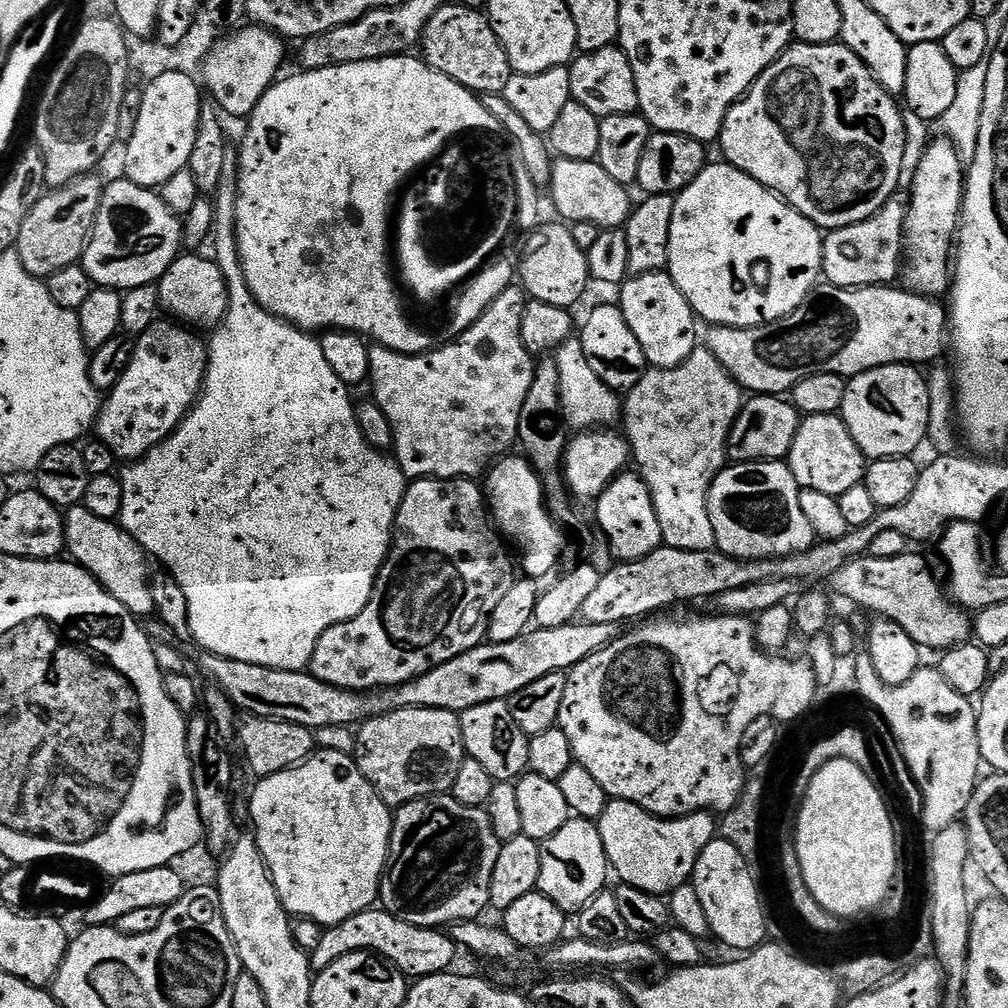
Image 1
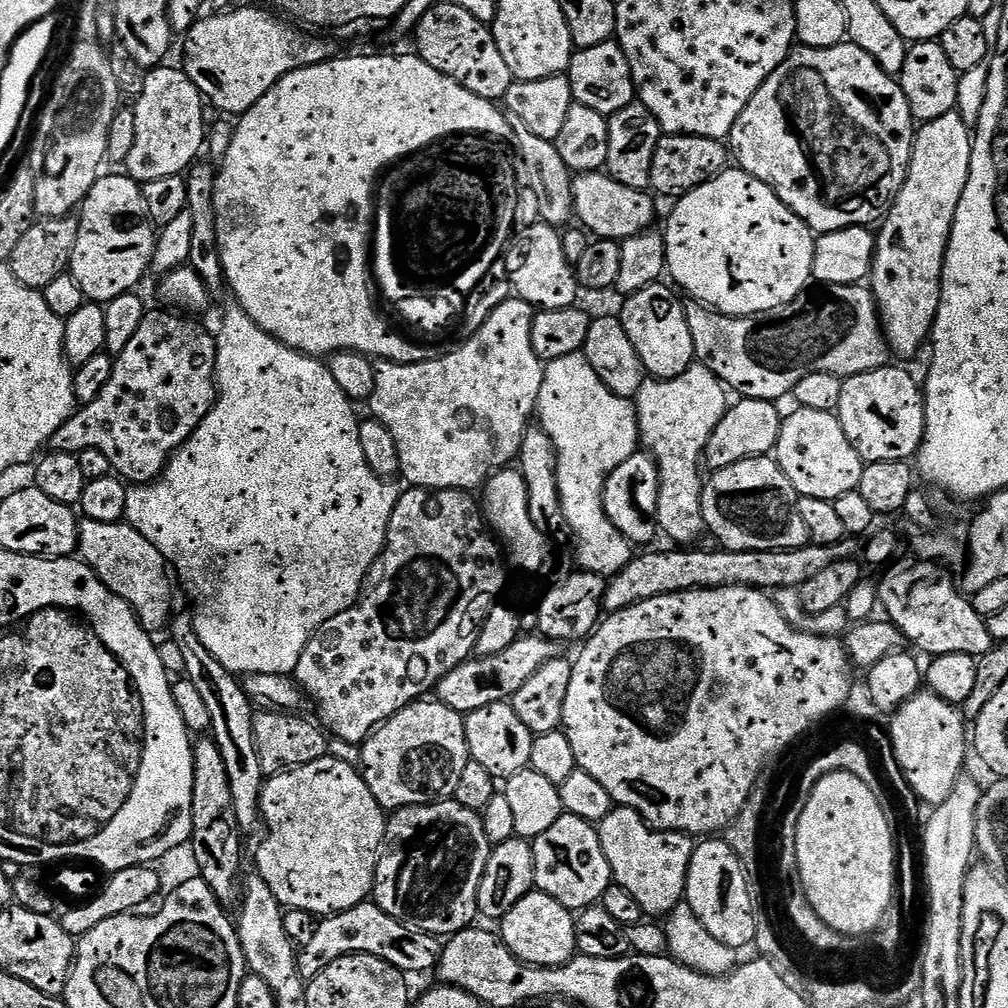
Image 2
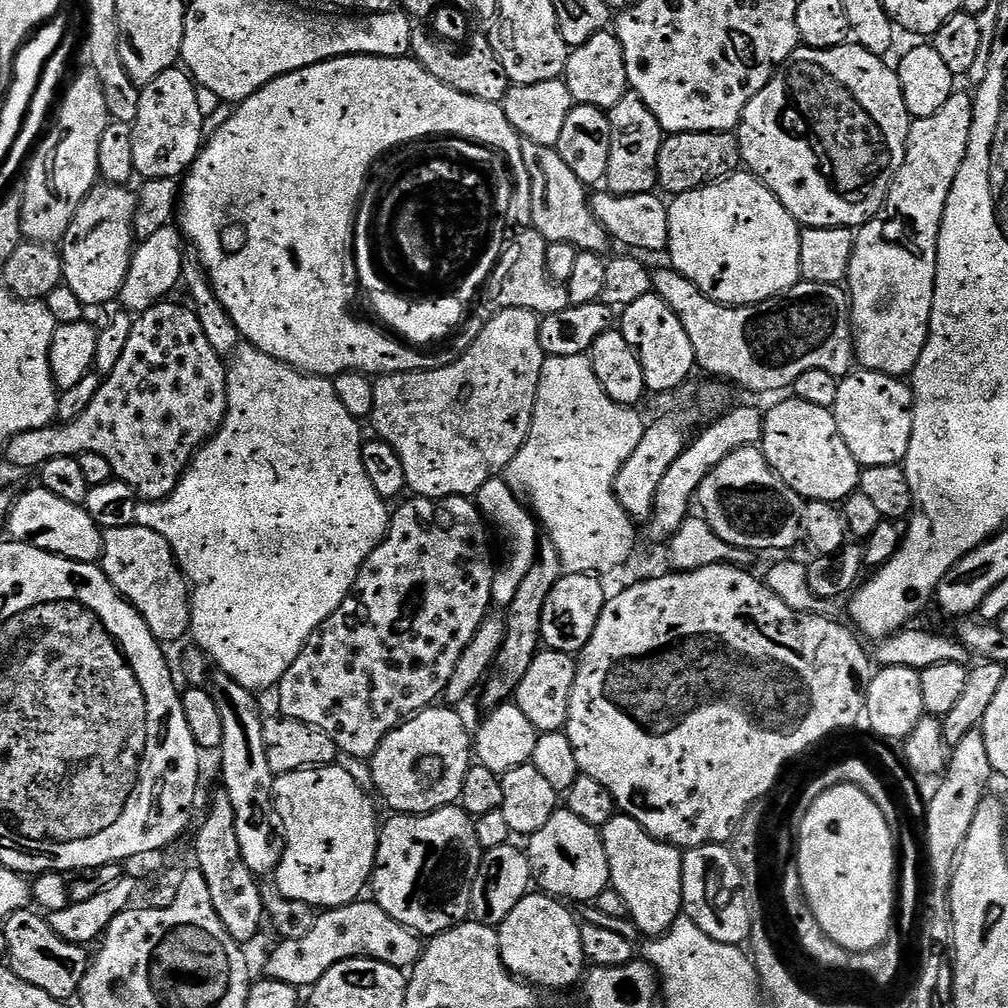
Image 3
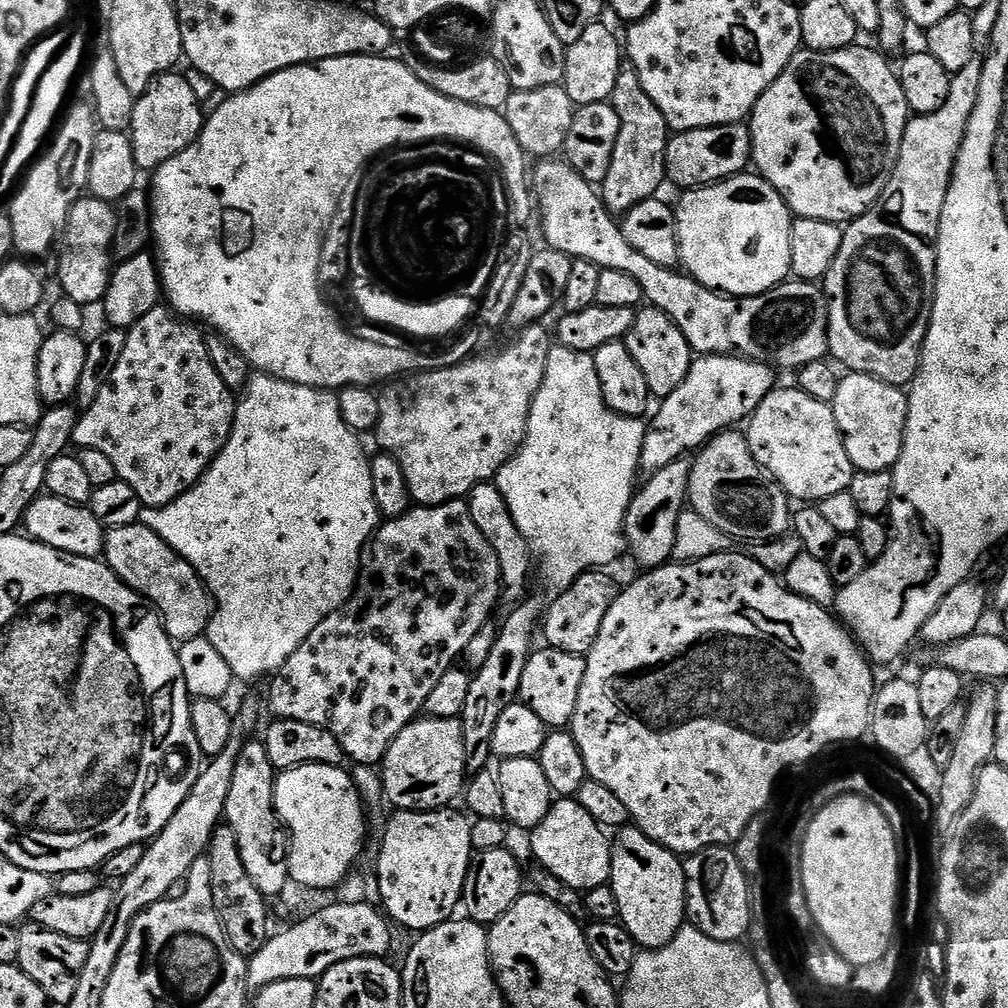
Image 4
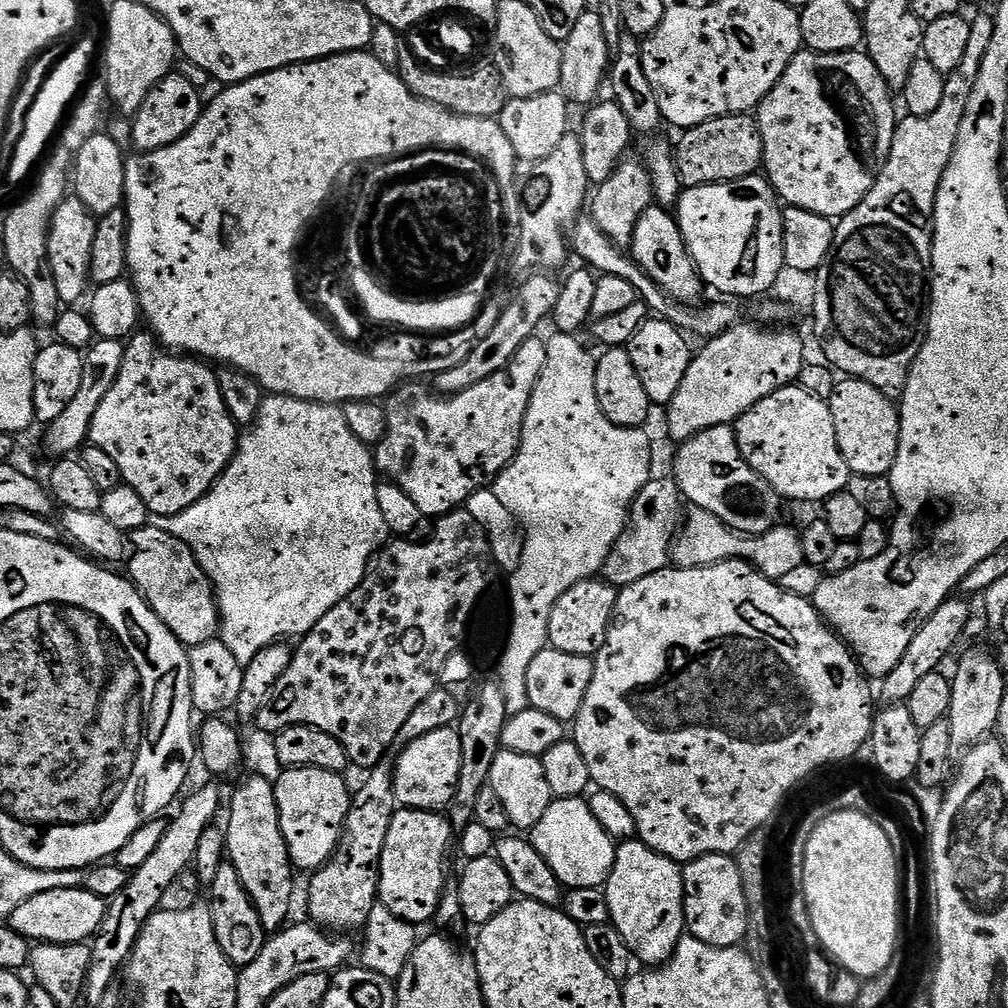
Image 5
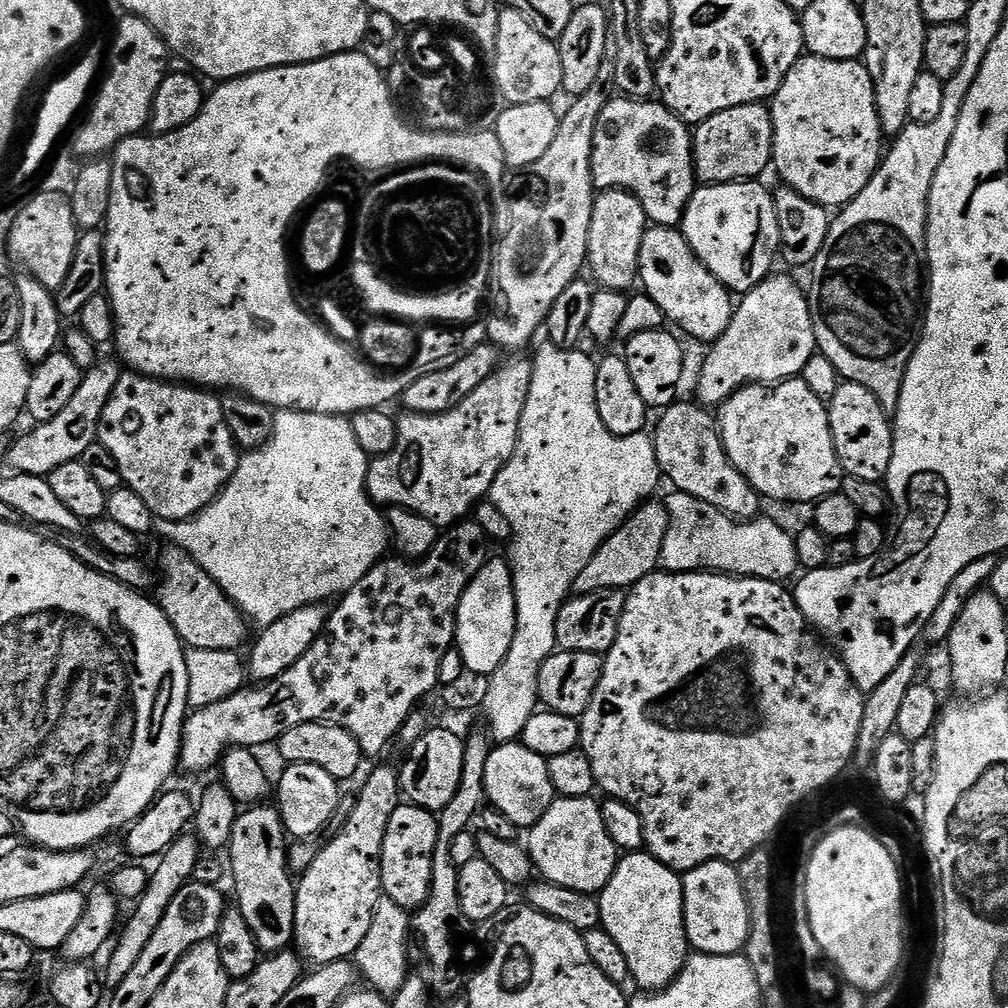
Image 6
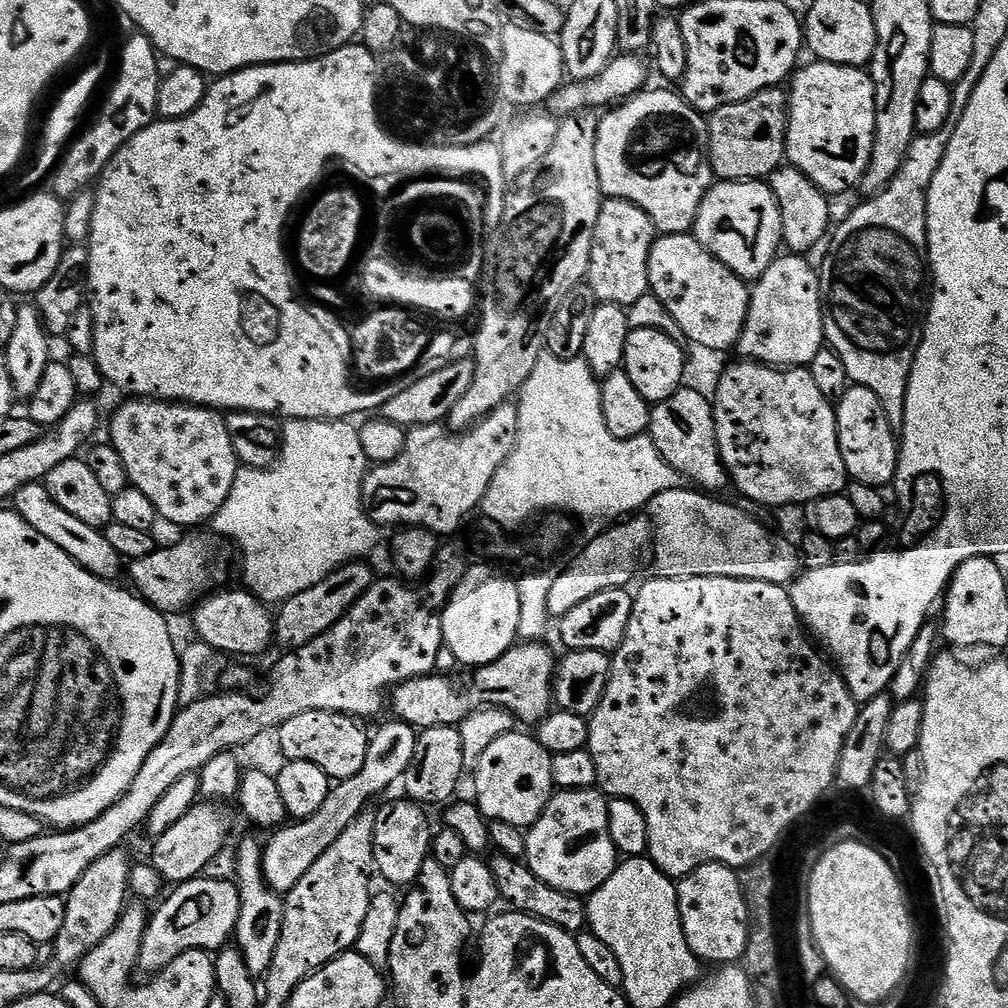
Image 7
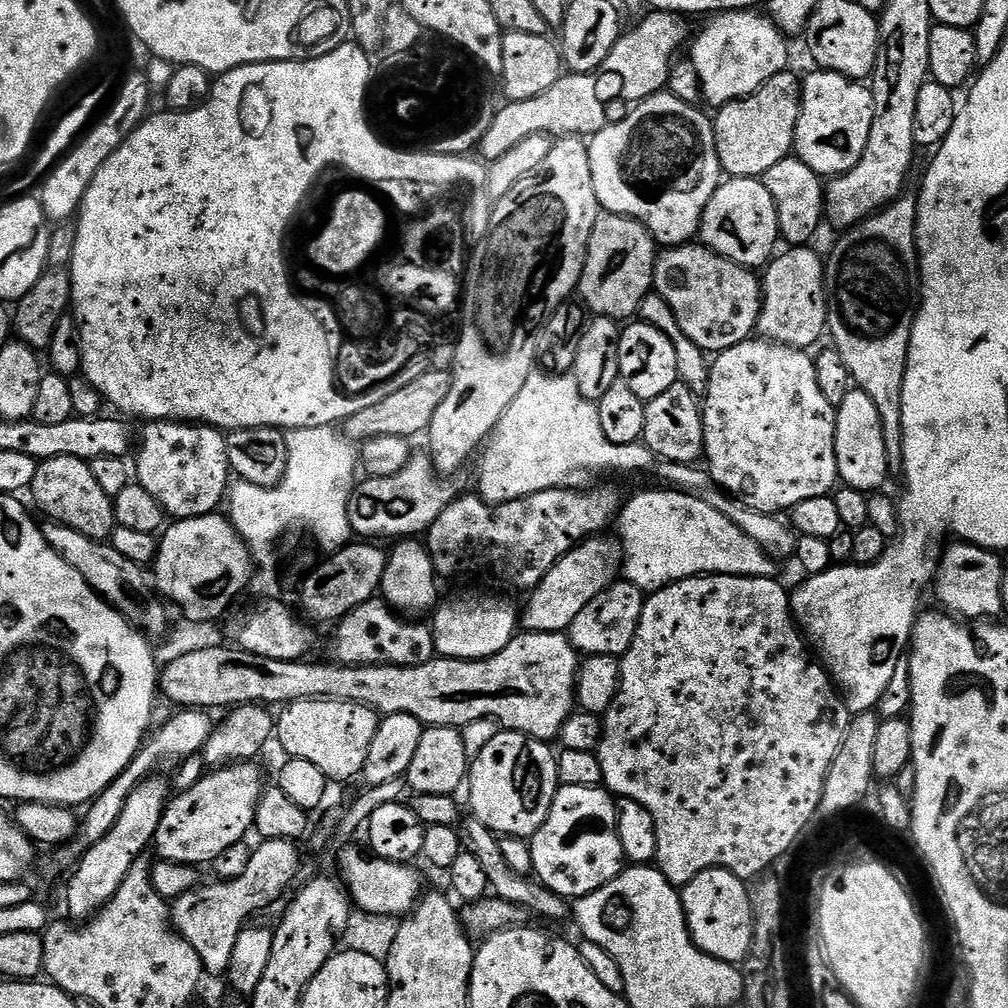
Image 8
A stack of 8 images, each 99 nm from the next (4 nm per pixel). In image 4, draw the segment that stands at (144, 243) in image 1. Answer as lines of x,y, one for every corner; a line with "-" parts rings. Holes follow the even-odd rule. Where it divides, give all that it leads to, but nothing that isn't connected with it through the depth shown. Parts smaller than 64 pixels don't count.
94,195
81,196
80,201
70,210
62,237
62,247
59,249
63,295
85,306
99,305
103,301
114,267
112,243
115,233
116,208

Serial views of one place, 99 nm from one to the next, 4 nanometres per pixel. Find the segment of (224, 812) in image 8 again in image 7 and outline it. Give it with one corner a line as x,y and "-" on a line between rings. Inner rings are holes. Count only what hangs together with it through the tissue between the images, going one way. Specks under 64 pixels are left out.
197,802
170,830
155,837
150,863
169,885
179,886
187,880
195,880
204,867
222,848
229,843
228,820
212,802

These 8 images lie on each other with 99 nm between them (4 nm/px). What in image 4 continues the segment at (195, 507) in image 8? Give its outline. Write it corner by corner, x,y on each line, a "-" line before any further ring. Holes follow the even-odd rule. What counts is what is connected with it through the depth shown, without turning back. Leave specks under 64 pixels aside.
158,306
150,310
150,314
138,318
138,322
134,322
134,326
127,329
126,347
122,349
122,359
118,362
118,366
114,366
114,374
110,374
110,382
106,382
106,386
102,386
102,394
98,394
98,398
94,398
94,402
79,413
76,422
72,444
77,449
89,448
98,450
101,454
107,454
110,462
114,462
117,477
128,483
140,495
140,503
144,508
165,508
170,502
177,500
182,493
189,492
202,479
205,470
214,462
222,446
226,446
232,433
238,400
237,397
232,397
235,396
233,389
228,388
226,382
222,382
218,370
214,370
214,362
210,362
210,354
206,350
205,333
199,330
201,331
191,319
173,312
168,306

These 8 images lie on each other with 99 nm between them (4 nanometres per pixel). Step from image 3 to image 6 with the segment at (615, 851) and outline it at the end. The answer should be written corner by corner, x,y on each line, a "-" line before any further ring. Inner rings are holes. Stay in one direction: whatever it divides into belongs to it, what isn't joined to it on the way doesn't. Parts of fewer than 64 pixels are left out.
647,851
629,852
617,863
614,874
610,878
610,882
605,886
604,891
599,893
600,902
600,927
606,930
606,934
610,934
610,938
614,938
614,942
618,942
618,947
622,950
622,955
626,958
626,966
630,966
630,974
632,975
631,983
637,984
637,989
643,990
645,993
651,994
666,988
668,985
676,981
676,976
684,969
684,964
688,961
690,955
690,945
688,935
684,929
684,881
677,873
673,872
662,862
658,862

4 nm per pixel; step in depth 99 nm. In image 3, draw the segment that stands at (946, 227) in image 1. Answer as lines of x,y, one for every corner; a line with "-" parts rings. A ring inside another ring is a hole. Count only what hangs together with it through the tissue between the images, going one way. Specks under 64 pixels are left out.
953,90
938,114
930,114
930,118
921,120
913,119
909,123
904,161
890,186
882,210
855,233
846,291
852,310
854,356
861,369
904,378
918,366
918,358
922,358
934,306
940,227
946,210
946,198
950,198
954,178
958,178
958,170
966,158
973,103
973,97
969,93
967,96
960,90

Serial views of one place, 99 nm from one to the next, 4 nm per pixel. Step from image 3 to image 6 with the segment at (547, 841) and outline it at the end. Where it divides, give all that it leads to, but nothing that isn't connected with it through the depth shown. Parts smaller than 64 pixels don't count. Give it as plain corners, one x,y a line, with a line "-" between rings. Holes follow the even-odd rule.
592,796
582,798
556,798
552,805
542,814
542,818
527,833
526,847
532,855
532,862
537,873
540,872
545,881
558,886
570,886
570,890
582,890
599,894
610,882
618,863
618,850
606,834
606,822
602,822
600,804

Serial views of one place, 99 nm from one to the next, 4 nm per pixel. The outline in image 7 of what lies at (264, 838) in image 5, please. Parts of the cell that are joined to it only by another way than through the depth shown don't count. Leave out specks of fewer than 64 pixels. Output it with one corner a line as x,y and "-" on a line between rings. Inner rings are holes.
252,840
238,844
237,868
234,877
240,890
240,917
236,923
234,944
242,950
246,958
246,970
257,978
262,978
274,962
274,950
278,950
278,938
282,938
282,918
284,917
284,896
272,889
265,879
264,848

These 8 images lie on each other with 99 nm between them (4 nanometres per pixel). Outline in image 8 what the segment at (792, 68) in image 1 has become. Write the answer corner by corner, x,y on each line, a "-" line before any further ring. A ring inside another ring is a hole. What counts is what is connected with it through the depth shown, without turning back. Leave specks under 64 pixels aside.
815,71
802,80
794,152
821,178
831,178
858,166
868,148
870,126
876,111
872,89
867,83
851,80
837,72

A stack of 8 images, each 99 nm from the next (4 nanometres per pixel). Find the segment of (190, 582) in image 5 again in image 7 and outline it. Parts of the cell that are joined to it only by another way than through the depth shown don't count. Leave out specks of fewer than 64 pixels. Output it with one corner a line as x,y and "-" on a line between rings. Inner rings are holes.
247,590
226,591
217,591
195,605
195,635
217,653
229,652
232,656
256,656
273,647
273,613

